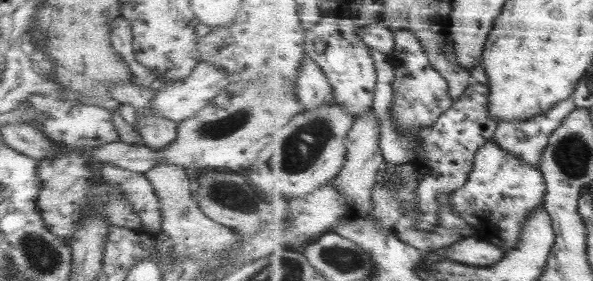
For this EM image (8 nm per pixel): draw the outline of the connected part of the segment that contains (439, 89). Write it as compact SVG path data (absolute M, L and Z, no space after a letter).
M402 29L401 31L396 32L396 48L395 48L394 53L392 54L392 57L394 58L394 64L396 67L396 78L395 78L395 81L393 82L393 87L395 88L395 92L397 92L397 99L395 99L395 102L393 102L393 105L392 105L392 114L394 117L394 122L396 123L396 126L398 127L398 129L400 129L400 131L408 131L408 129L420 129L420 127L423 127L423 139L421 139L421 146L424 146L423 140L424 140L428 130L430 130L437 123L437 120L444 113L447 113L447 111L449 111L449 109L451 109L451 107L453 107L454 101L453 101L453 97L451 97L451 95L450 95L451 88L450 88L449 80L440 71L437 71L437 68L432 64L432 59L429 59L428 51L426 51L425 46L423 45L423 42L420 39L418 39L417 34L414 31L411 31L410 29Z

